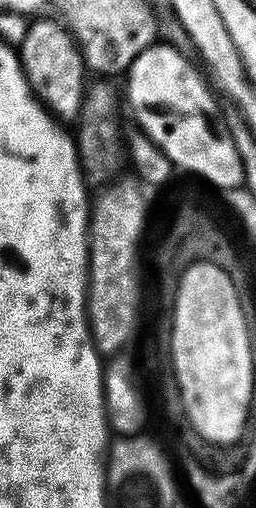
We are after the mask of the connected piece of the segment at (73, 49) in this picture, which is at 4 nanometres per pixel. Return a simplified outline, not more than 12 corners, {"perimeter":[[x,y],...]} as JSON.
{"perimeter":[[36,18],[17,54],[39,102],[78,120],[89,72],[75,36]]}

